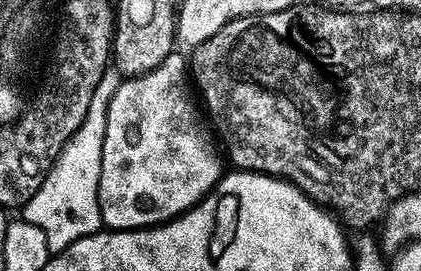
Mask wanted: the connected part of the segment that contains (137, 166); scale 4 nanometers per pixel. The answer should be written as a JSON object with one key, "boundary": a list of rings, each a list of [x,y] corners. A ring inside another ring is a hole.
{"boundary":[[[175,50],[167,54],[167,58],[163,58],[163,62],[155,66],[155,70],[142,76],[122,79],[105,112],[97,197],[101,223],[106,229],[152,228],[154,224],[174,220],[176,216],[195,207],[207,193],[212,192],[223,175],[222,153],[219,148],[217,153],[217,148],[209,137],[210,129],[205,129],[200,124],[202,113],[187,79],[187,60],[180,55],[184,56]]]}

